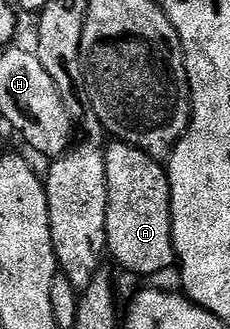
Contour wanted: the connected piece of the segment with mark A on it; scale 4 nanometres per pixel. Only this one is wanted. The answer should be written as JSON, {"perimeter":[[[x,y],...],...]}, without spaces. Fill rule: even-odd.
{"perimeter":[[[110,142],[105,152],[105,180],[107,181],[107,221],[104,242],[109,243],[109,251],[129,271],[142,271],[149,277],[164,267],[174,266],[173,254],[173,214],[171,213],[171,189],[166,168],[161,167],[148,151],[132,147],[129,143]]]}

